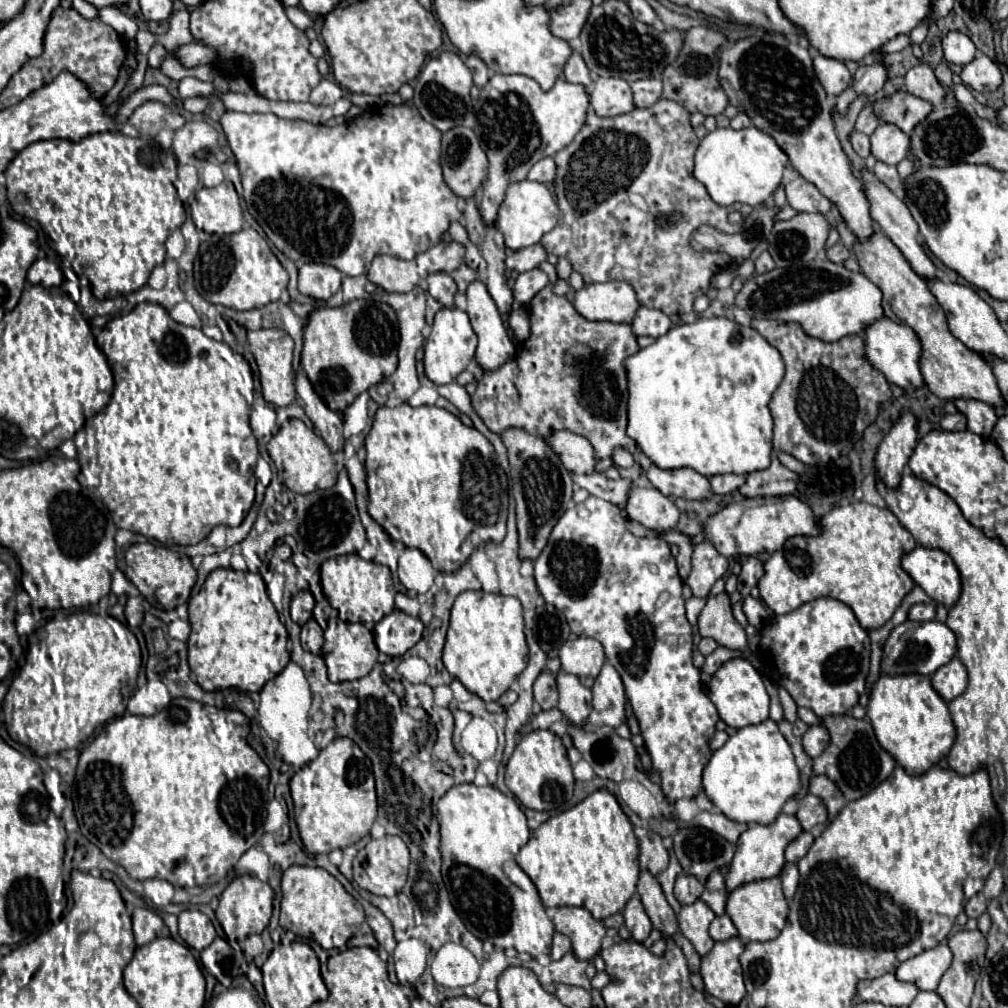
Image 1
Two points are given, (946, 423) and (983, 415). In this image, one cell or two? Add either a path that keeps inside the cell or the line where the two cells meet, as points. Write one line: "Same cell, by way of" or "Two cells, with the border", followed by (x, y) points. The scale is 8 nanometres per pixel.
Two cells, with the border (959, 411), (967, 417), (968, 429)

